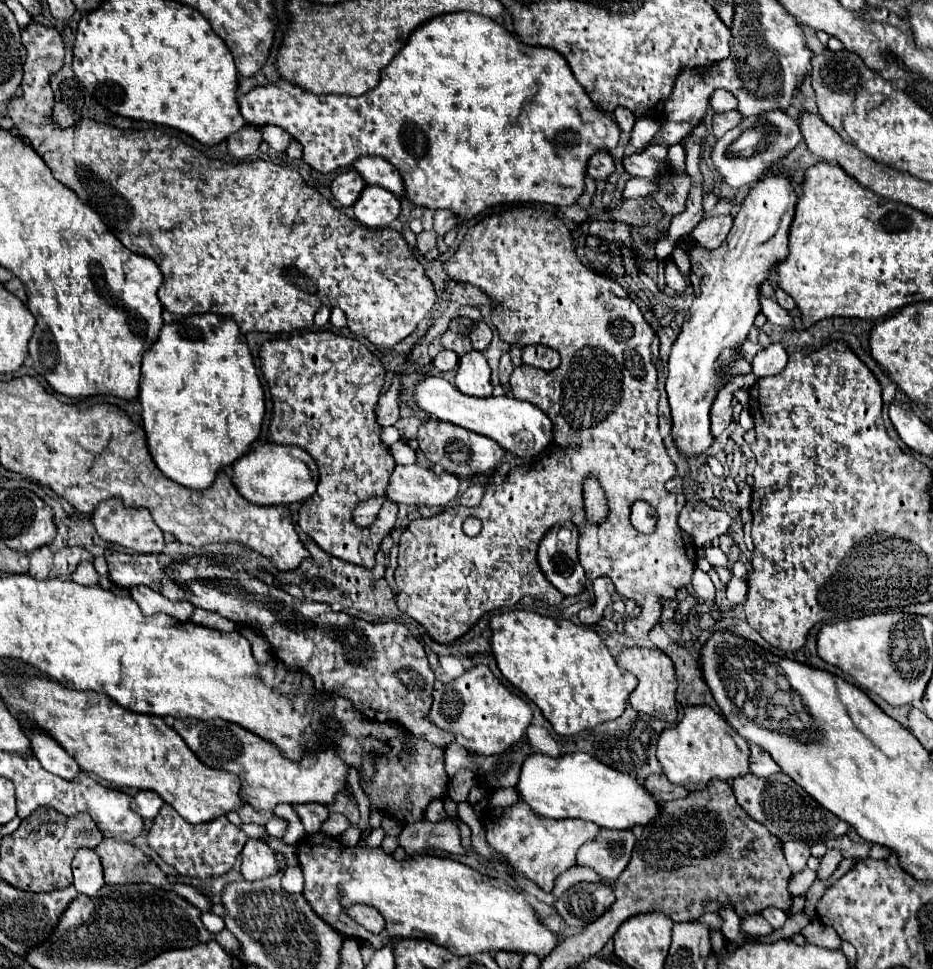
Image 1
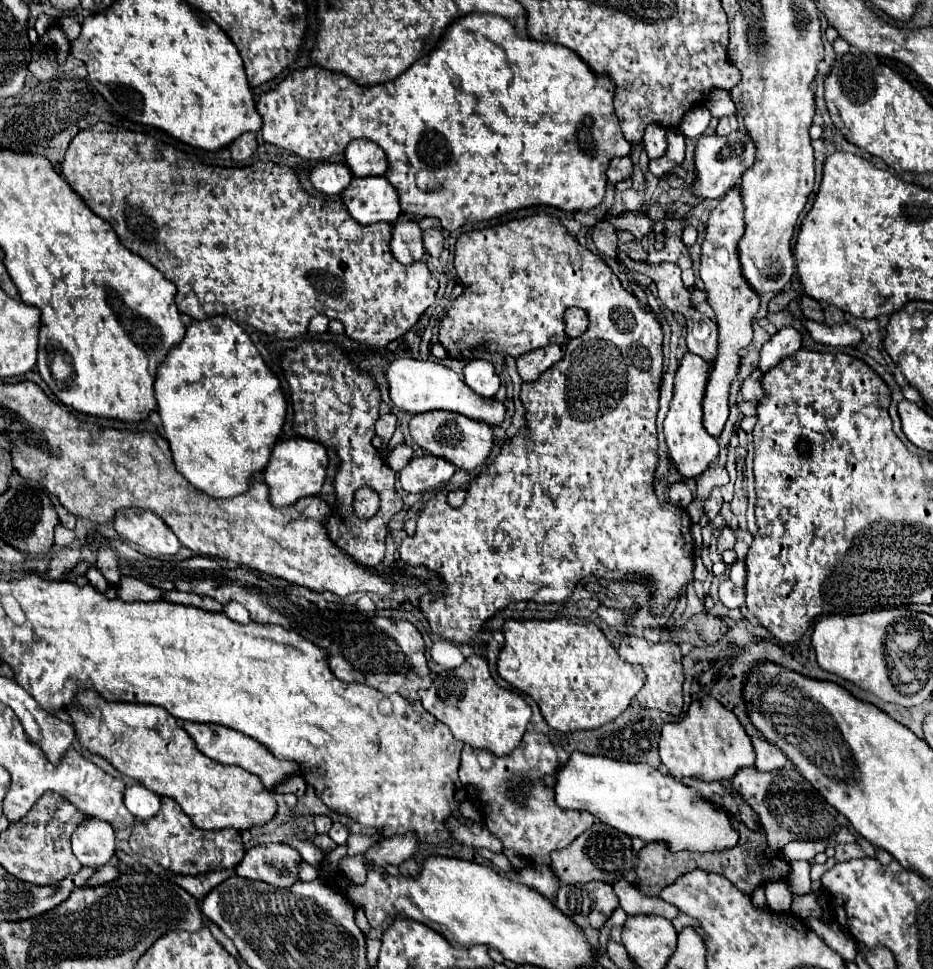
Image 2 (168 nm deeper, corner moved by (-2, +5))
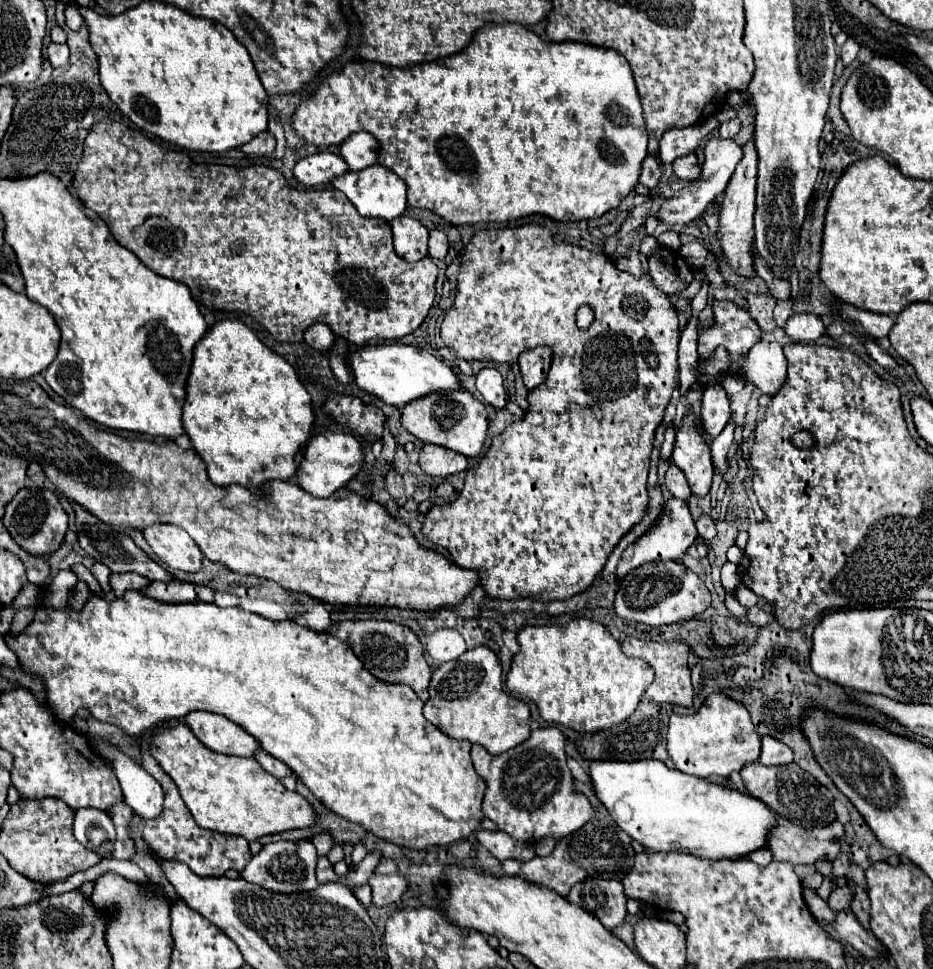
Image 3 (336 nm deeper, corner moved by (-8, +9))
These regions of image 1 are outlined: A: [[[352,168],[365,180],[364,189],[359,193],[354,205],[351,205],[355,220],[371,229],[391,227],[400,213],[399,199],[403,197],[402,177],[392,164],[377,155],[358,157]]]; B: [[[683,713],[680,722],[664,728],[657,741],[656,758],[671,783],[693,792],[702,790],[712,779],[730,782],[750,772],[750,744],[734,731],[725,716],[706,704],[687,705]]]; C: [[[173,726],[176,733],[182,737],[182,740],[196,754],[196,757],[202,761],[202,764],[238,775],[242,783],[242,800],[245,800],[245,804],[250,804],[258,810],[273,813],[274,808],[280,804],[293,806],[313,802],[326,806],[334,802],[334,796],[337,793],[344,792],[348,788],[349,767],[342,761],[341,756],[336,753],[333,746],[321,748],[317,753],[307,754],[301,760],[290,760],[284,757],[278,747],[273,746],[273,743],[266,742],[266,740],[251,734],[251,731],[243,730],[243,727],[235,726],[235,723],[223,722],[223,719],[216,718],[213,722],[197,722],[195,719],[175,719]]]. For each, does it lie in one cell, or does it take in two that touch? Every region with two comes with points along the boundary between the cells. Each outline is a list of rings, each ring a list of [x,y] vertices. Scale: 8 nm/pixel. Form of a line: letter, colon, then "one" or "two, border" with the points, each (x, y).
A: two, border (365, 184), (383, 186), (399, 198)
B: one
C: one

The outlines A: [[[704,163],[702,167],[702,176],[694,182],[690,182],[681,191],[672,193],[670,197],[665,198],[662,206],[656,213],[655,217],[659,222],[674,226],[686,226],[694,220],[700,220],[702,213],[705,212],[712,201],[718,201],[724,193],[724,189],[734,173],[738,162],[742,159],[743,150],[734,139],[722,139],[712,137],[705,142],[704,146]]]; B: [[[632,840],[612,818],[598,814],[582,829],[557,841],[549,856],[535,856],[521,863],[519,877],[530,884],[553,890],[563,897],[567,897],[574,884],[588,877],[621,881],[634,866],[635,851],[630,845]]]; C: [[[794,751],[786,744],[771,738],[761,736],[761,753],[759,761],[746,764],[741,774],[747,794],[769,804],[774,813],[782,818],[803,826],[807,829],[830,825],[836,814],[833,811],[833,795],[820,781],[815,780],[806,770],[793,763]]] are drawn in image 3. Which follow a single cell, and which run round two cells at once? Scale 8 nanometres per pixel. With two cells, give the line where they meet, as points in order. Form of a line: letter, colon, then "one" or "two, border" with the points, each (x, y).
A: one
B: one
C: two, border (758, 761), (766, 765), (792, 763)

